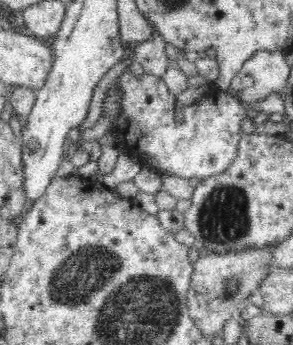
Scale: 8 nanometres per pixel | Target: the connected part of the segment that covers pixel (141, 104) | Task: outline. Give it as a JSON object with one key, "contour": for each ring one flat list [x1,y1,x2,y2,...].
{"contour":[[129,68,111,82,111,87,119,94,119,113,105,130,106,140,113,140,121,153,127,153,138,160,141,167,148,166,157,173,162,172,166,176,179,176,179,178,197,178,202,181,221,172,231,163,236,156,239,140,239,122,248,117,245,107,239,98,229,93,216,93,214,98,205,98,203,104,195,102,189,106,183,106,181,122,177,120,177,98,169,92,163,78,149,73,135,76]]}

